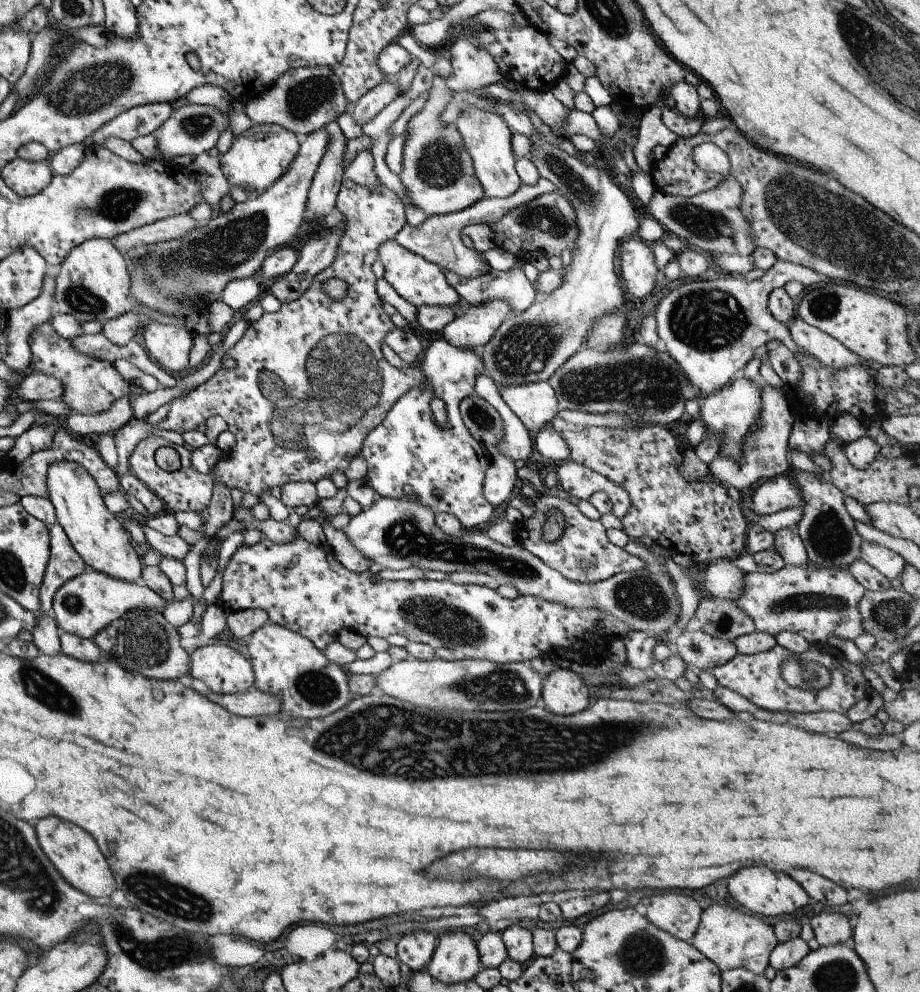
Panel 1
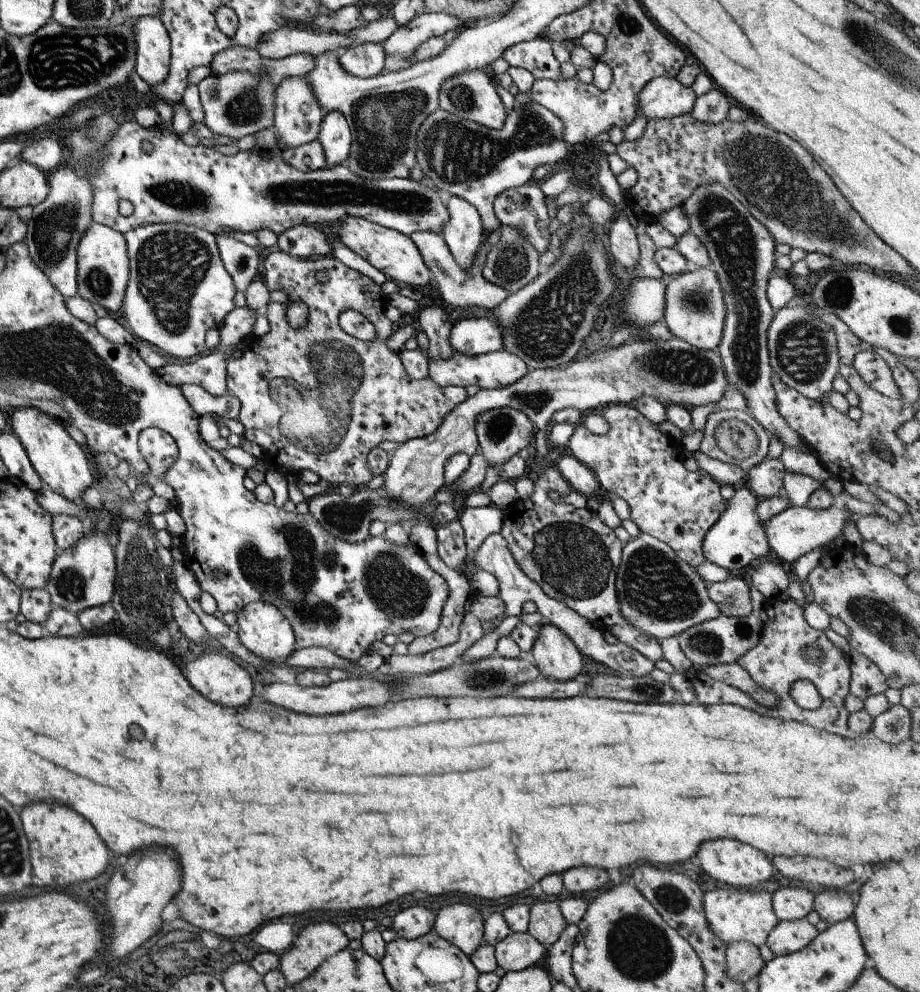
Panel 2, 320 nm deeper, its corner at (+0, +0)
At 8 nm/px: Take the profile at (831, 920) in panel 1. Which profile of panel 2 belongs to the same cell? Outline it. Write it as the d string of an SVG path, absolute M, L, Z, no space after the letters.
M824 889L813 892L812 909L830 925L851 917L854 907L851 898L843 890Z

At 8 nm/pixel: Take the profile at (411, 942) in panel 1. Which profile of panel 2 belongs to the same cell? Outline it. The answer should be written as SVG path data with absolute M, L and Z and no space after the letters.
M409 906L397 912L392 918L392 928L398 937L413 940L429 932L434 923L434 915L423 906Z

